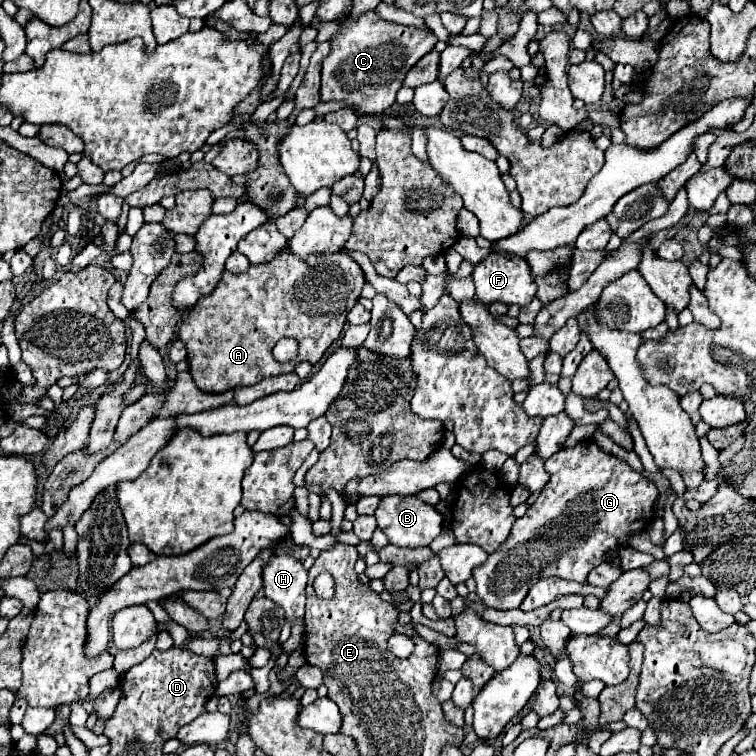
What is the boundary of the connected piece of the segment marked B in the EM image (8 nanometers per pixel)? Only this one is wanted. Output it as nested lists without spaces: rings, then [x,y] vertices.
[[[397,494],[381,498],[381,502],[375,510],[375,518],[377,518],[379,528],[387,534],[389,544],[405,546],[405,548],[429,546],[431,540],[435,540],[439,536],[441,522],[443,522],[439,512],[433,506],[419,500],[417,496],[397,496]]]

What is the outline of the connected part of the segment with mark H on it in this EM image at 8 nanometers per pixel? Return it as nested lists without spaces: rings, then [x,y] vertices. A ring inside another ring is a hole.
[[[277,552],[263,566],[263,592],[277,602],[293,624],[305,616],[307,570],[287,552]]]

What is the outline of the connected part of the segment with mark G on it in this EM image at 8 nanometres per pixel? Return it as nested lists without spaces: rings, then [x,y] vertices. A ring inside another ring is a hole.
[[[583,440],[573,448],[561,448],[545,462],[545,470],[549,472],[551,480],[545,484],[535,504],[529,506],[523,518],[517,518],[509,538],[499,546],[499,550],[489,554],[485,564],[473,570],[473,578],[477,580],[477,596],[489,608],[519,608],[529,588],[547,576],[585,582],[587,574],[605,562],[605,554],[609,550],[623,546],[631,534],[649,528],[653,522],[653,504],[657,498],[655,484],[643,478],[639,472],[631,470],[627,462],[615,456],[607,456],[607,452],[603,452],[593,440]]]

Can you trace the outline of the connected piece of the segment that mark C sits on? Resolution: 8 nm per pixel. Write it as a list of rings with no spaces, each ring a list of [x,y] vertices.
[[[375,10],[363,12],[359,18],[339,16],[341,30],[329,38],[331,52],[323,60],[321,102],[347,100],[363,114],[383,114],[395,104],[395,94],[403,86],[405,74],[435,48],[437,36],[427,28],[401,26],[387,22]]]

